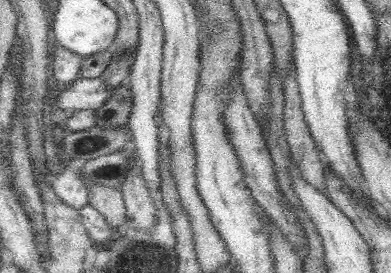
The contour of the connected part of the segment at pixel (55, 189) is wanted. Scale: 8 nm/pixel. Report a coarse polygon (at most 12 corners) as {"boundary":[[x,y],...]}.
{"boundary":[[66,165],[51,175],[51,192],[71,209],[87,204],[78,170]]}

